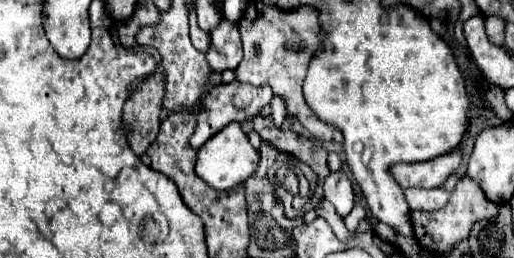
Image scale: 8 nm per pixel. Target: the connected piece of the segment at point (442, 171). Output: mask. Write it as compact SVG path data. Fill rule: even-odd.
M461 147L453 149L449 155L441 155L431 159L429 163L397 163L393 165L393 177L401 185L401 189L417 187L417 189L433 189L441 187L445 179L459 167L461 163Z

